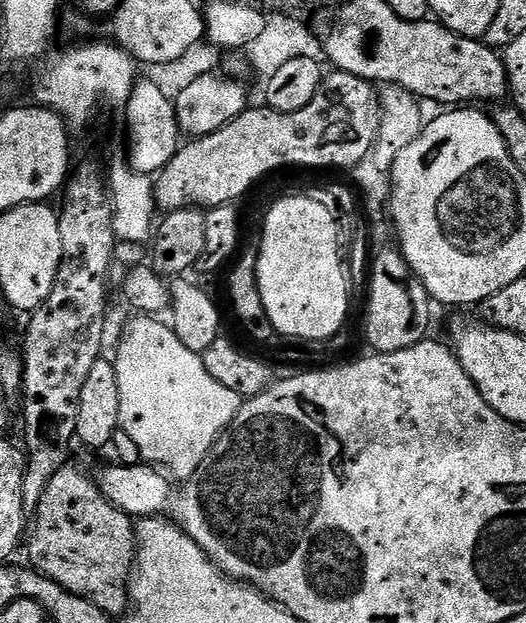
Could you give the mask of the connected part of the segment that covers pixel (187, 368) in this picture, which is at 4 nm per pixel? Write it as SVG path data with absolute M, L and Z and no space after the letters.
M144 314L132 318L134 320L126 326L125 337L115 355L119 378L120 431L126 432L130 442L141 451L142 461L162 469L170 468L165 470L174 477L192 478L202 471L214 442L239 414L243 397L235 394L235 390L227 390L227 386L215 382L215 378L207 374L207 366L203 366L200 355L183 346L168 323L160 324L160 319Z

